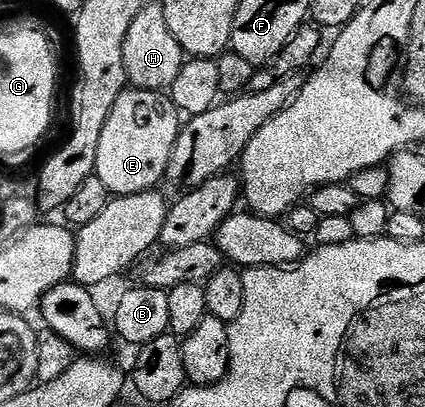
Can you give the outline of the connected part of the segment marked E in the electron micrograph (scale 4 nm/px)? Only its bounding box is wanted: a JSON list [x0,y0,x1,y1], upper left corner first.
[94,89,182,196]

